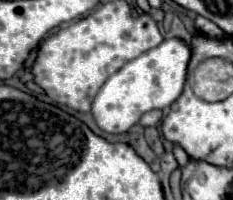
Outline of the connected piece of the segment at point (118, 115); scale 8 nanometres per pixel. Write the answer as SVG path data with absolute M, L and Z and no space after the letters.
M166 39L158 47L128 61L120 71L110 75L92 101L92 115L96 125L112 135L128 133L146 111L170 107L182 93L186 67L190 61L190 47L180 39Z

